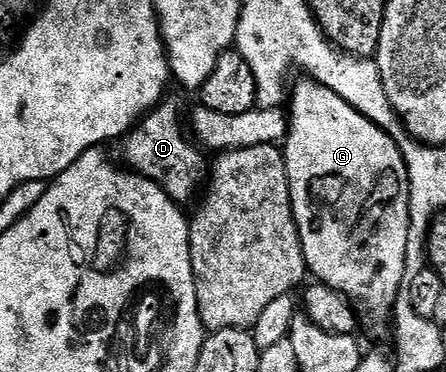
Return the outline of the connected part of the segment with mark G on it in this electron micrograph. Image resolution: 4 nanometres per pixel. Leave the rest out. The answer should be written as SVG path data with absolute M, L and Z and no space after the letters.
M304 77L301 78L301 83L297 85L296 88L291 88L290 91L290 107L292 103L292 111L288 115L288 138L284 140L282 144L282 154L284 157L284 168L288 174L288 184L290 185L290 197L292 198L292 212L296 218L296 224L298 225L298 233L300 234L300 244L302 245L302 253L304 254L304 260L308 266L308 271L311 274L316 274L315 277L321 284L324 284L331 290L338 292L338 294L343 295L347 300L351 301L359 310L362 312L362 327L368 331L372 331L375 327L389 326L390 323L390 312L395 305L395 298L398 297L399 286L402 284L402 273L403 266L406 265L406 233L408 232L408 226L410 225L410 209L408 208L408 170L404 164L404 158L402 153L398 149L398 145L393 141L388 134L382 129L378 129L378 125L374 125L371 119L362 117L362 113L358 113L352 108L349 103L342 101L342 97L338 97L338 93L330 93L330 89L326 89L326 85L314 82L313 79Z

